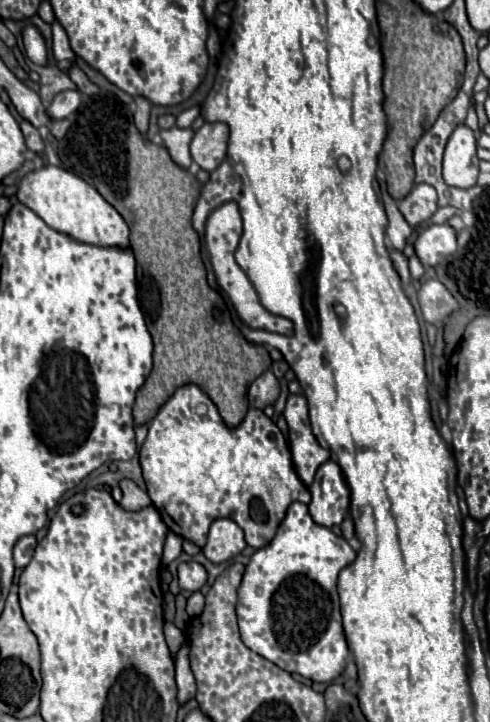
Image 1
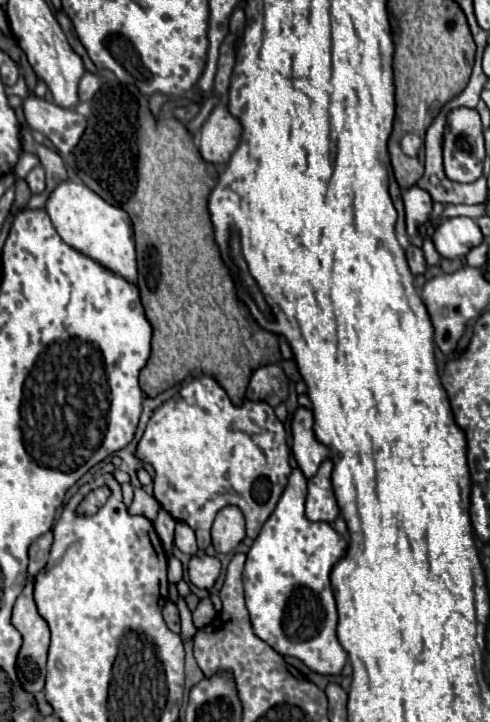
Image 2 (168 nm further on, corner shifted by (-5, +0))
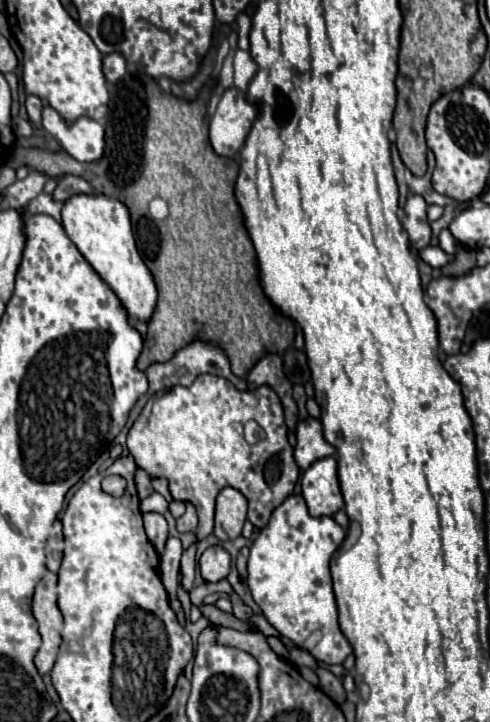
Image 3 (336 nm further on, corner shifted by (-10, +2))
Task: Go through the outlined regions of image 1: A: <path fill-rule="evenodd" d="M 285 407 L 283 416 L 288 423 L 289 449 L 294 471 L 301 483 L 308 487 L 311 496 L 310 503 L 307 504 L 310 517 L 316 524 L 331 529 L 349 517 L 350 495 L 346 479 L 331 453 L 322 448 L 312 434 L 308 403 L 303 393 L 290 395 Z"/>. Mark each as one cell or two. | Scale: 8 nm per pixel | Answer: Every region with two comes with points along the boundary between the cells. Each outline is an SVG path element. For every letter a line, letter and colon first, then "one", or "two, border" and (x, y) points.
A: two, border (331, 458), (324, 461), (317, 468), (309, 486)

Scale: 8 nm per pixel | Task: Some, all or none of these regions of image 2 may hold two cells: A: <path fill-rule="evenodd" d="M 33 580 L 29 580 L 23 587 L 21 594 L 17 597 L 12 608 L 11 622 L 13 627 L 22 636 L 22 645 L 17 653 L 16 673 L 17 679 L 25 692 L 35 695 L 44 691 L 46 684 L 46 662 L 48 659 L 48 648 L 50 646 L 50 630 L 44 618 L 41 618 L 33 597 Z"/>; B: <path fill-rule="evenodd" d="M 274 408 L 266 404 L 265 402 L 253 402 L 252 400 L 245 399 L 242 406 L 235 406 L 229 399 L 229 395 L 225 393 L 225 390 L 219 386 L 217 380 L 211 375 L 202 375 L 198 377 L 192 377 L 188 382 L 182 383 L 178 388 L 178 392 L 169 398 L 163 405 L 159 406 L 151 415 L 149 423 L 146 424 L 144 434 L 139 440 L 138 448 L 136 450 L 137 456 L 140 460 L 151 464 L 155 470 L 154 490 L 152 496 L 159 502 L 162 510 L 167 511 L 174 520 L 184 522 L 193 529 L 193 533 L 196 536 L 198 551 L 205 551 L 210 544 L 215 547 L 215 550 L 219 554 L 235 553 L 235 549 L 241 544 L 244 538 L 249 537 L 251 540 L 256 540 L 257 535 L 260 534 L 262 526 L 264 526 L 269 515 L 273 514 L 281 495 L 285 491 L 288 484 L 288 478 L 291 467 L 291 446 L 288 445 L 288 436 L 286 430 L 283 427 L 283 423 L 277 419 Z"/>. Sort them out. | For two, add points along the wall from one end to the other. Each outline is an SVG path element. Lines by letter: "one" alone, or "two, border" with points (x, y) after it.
A: one
B: two, border (246, 535), (242, 514), (234, 505), (226, 505), (213, 518), (211, 524), (212, 543)

